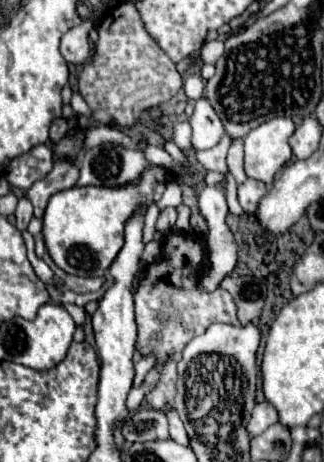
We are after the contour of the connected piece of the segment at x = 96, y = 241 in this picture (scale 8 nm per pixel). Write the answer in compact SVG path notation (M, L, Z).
M147 168L135 184L121 188L97 188L97 186L73 186L51 196L43 216L43 240L53 262L75 276L105 276L111 262L123 246L123 226L137 206L159 200L167 184L167 172L163 168Z

